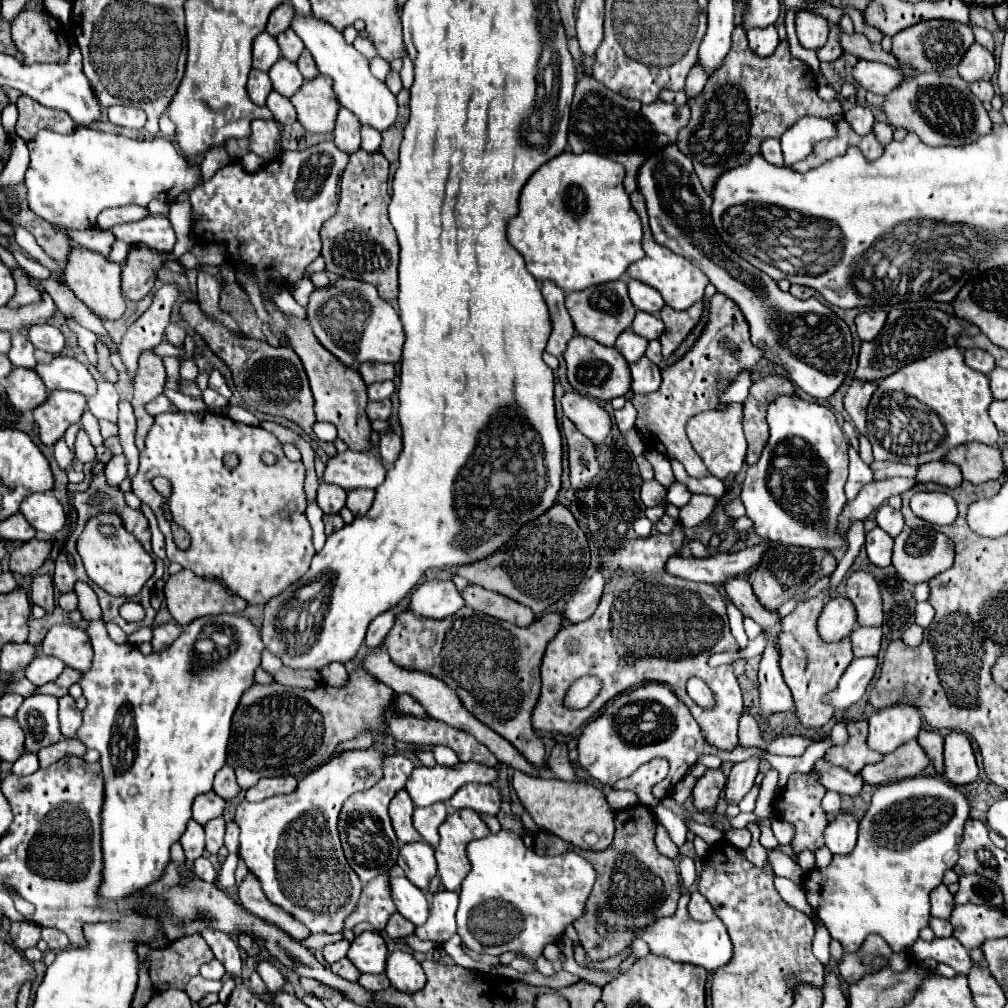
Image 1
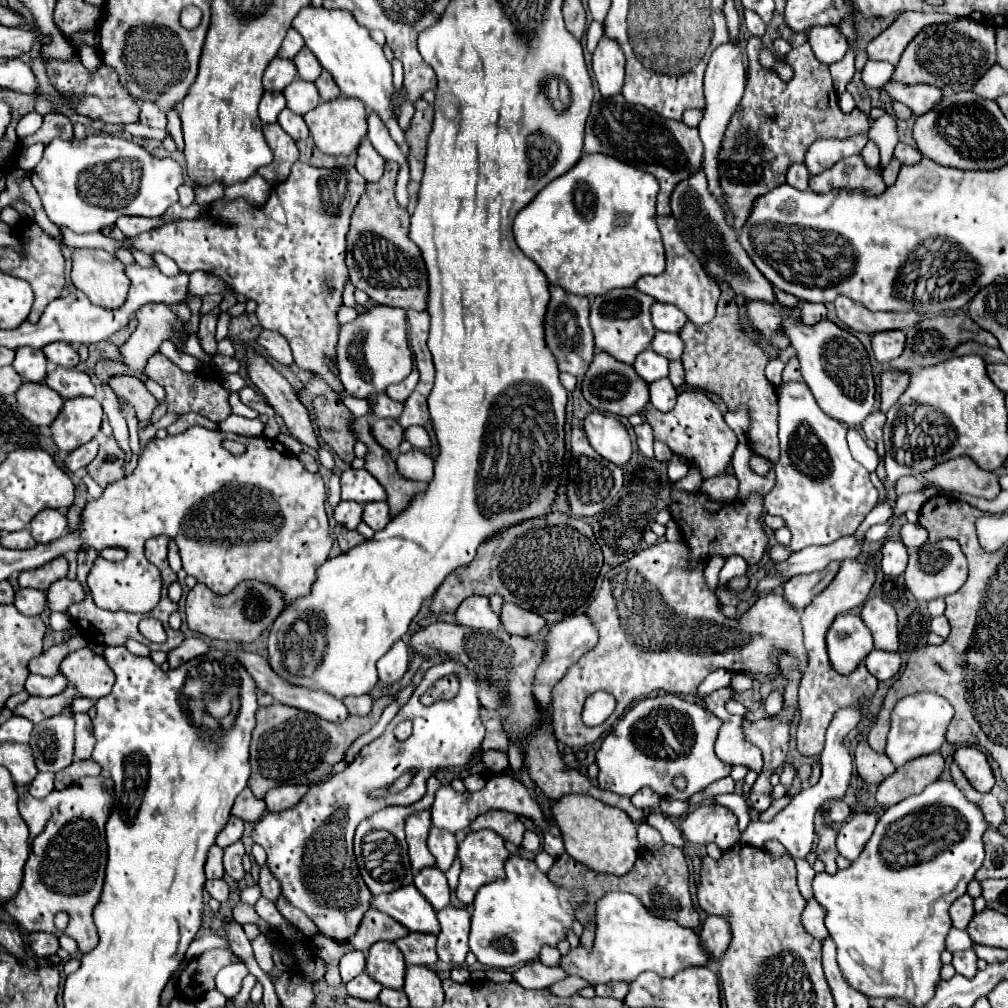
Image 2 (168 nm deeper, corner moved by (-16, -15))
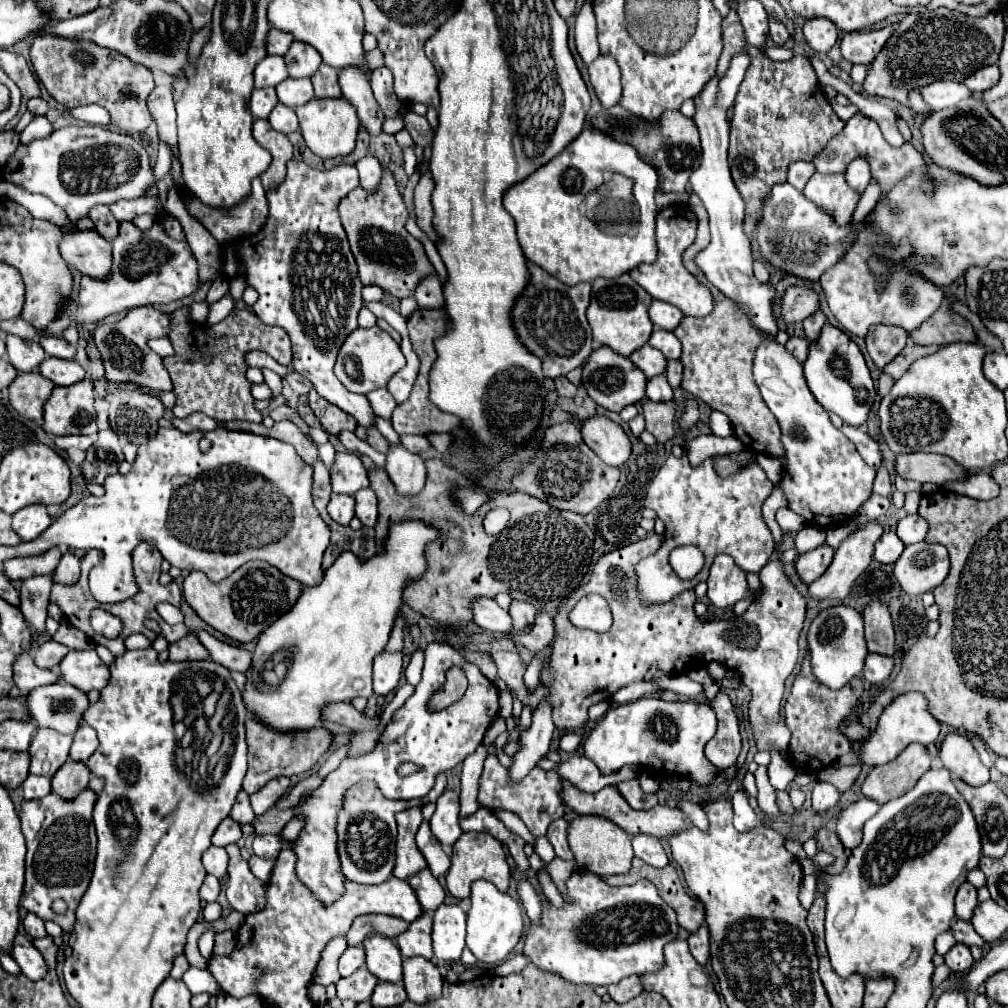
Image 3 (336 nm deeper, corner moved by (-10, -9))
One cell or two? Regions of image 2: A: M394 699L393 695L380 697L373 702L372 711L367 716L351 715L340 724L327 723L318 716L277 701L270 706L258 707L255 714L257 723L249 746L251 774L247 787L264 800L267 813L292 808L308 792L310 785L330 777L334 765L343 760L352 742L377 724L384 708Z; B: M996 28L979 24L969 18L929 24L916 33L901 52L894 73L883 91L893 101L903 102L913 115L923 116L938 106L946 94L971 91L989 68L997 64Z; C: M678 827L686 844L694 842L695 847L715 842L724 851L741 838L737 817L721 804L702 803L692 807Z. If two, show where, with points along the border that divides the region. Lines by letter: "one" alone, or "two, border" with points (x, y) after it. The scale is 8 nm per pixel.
A: two, border (309, 786), (305, 783), (278, 785), (273, 787), (263, 798)
B: two, border (890, 81), (908, 84), (927, 83), (940, 87), (946, 93)
C: one

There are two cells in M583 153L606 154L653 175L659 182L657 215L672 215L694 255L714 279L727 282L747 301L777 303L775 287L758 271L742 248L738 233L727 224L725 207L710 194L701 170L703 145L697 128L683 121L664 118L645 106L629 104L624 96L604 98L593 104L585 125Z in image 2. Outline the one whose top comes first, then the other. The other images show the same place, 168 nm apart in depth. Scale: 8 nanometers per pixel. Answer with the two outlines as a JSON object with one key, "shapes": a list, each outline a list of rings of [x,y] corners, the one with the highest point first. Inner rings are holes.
{"shapes":[[[[624,96],[604,98],[593,104],[585,125],[583,153],[606,154],[653,175],[659,182],[657,215],[671,215],[671,197],[678,184],[701,170],[703,145],[697,128],[664,118],[645,106],[629,104]]],[[[703,170],[696,172],[676,186],[671,197],[671,215],[676,218],[686,244],[714,279],[727,282],[736,294],[745,296],[747,301],[777,303],[775,287],[758,271],[748,253],[742,248],[738,233],[727,224],[725,207],[710,194]]]]}

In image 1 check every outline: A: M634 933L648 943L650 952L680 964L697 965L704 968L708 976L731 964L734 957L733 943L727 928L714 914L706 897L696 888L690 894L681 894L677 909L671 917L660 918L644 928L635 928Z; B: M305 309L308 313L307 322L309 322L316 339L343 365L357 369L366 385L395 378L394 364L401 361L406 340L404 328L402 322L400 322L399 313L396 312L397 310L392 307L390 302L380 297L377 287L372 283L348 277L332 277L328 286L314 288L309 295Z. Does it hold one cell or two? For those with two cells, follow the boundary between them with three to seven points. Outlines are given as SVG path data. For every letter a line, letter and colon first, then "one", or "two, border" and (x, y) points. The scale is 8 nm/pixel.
A: two, border (688, 894), (686, 910), (692, 919), (704, 921), (716, 918)
B: two, border (393, 364), (391, 362), (368, 360), (362, 362), (357, 368)

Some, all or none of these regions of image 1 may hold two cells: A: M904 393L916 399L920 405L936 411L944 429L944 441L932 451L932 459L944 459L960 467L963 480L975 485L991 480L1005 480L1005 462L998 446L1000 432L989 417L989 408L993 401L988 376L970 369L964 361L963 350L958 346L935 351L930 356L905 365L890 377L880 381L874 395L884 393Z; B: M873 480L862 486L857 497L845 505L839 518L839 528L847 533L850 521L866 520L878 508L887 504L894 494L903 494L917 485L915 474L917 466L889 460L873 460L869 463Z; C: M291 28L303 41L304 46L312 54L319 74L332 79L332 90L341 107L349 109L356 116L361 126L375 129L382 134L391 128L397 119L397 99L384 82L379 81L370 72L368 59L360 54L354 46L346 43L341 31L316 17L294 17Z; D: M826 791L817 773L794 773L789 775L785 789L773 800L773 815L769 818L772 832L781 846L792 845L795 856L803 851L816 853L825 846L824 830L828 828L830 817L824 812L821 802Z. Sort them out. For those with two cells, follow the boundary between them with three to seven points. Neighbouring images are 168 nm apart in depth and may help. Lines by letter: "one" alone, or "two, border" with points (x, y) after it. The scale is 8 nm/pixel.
A: two, border (997, 446), (990, 446), (977, 441), (963, 442), (952, 448), (945, 457)
B: two, border (914, 477), (894, 475), (873, 480)
C: one
D: two, border (773, 815), (785, 820), (792, 827), (791, 843)

